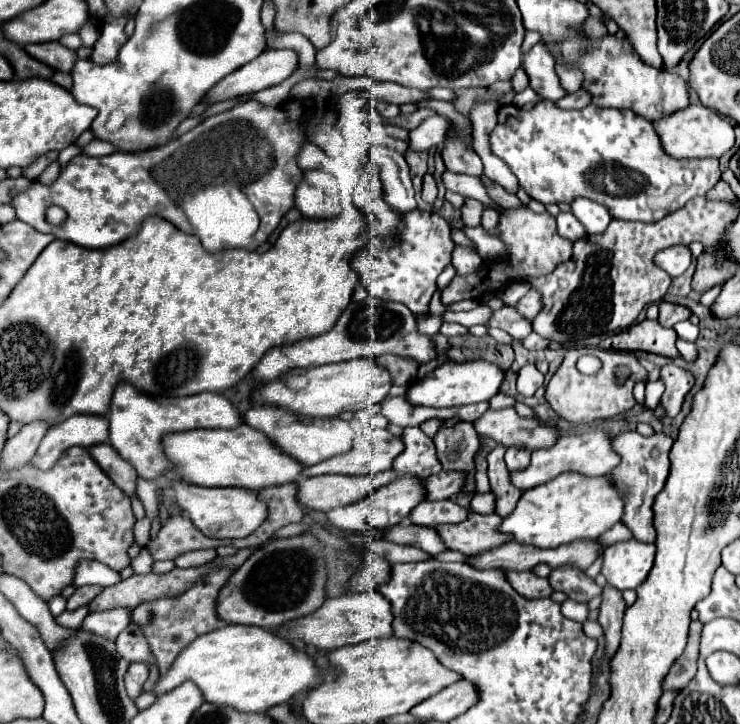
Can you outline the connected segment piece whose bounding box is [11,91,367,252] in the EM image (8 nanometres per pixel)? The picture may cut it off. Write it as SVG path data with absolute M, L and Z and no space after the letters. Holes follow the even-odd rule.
M354 91L335 102L319 97L288 99L274 108L247 100L207 118L165 146L141 152L115 152L99 158L79 154L61 168L55 182L41 184L33 180L23 194L13 198L11 206L17 218L35 230L83 248L119 244L139 230L143 218L161 216L183 232L193 234L195 228L195 236L201 238L201 244L209 252L223 250L225 246L256 250L293 208L295 182L301 178L297 152L303 142L314 139L311 135L317 131L309 130L310 122L320 114L328 114L332 108L337 111L331 114L352 114L364 105L367 105L367 93ZM51 204L67 210L65 224L51 226L45 222L45 208ZM257 214L261 218L259 230ZM255 232L257 240L249 242L249 238L255 238Z

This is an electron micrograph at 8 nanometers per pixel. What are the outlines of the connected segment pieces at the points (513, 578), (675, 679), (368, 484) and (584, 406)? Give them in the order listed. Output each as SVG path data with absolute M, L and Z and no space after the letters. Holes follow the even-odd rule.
M503 570L505 578L509 578L509 584L513 590L517 590L523 598L549 598L553 588L547 582L547 578L539 578L533 572L513 572L513 570Z
M699 620L691 622L689 628L689 640L685 652L673 662L669 674L663 678L663 690L681 690L697 672L697 654L699 654L699 636L701 636L703 624Z
M393 470L373 474L373 476L313 476L299 482L299 502L313 508L313 510L331 510L337 506L353 504L365 496L369 496L375 488L387 486L393 482L397 474Z
M573 348L573 350L567 350L561 366L551 376L551 380L547 384L545 398L549 400L549 404L557 412L557 418L561 418L561 420L569 420L573 424L593 422L593 420L601 420L601 418L611 418L615 414L623 414L625 410L633 408L635 406L633 388L641 380L647 380L647 372L643 370L640 362L637 362L637 358L631 354L617 352L617 350L601 350L601 348ZM583 354L593 354L593 356L601 358L602 367L597 374L588 376L581 374L575 368L577 358L581 358ZM617 366L627 366L631 372L629 378L622 385L615 381L614 372Z

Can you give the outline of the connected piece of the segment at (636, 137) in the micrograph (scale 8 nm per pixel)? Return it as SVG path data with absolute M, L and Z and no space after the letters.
M541 102L531 110L523 110L523 108L515 108L511 104L505 104L499 108L499 122L495 126L495 130L491 132L491 151L496 148L496 154L507 162L509 168L513 170L517 176L520 186L529 194L533 196L533 200L539 200L543 206L547 204L561 204L567 202L571 204L573 198L589 198L601 206L605 206L609 210L609 214L617 220L637 220L637 222L645 222L645 224L653 224L661 218L665 218L667 214L679 210L681 206L685 206L685 202L689 202L695 196L703 196L711 186L717 184L717 180L721 178L721 170L719 170L719 160L717 158L695 158L695 160L675 160L671 156L667 156L661 150L659 138L651 126L649 120L633 114L633 110L619 110L619 108L599 108L599 106L585 106L581 110L561 110L557 108L553 102Z

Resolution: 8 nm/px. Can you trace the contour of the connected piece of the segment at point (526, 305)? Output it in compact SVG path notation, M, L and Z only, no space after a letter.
M529 290L521 300L519 300L519 304L515 306L525 318L529 318L529 320L533 320L539 312L541 312L541 294L537 294L537 290Z

